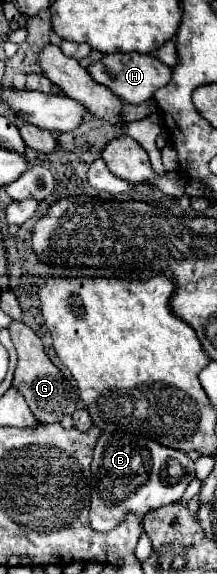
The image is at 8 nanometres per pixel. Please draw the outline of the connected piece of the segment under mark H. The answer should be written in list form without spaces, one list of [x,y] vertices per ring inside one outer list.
[[[114,52],[114,54],[104,54],[102,60],[90,64],[88,72],[98,84],[108,86],[116,96],[124,98],[126,102],[144,104],[144,102],[148,102],[154,96],[154,92],[158,88],[162,88],[162,86],[166,86],[170,82],[172,68],[162,64],[152,54],[138,54],[138,52],[122,54],[122,52]]]

